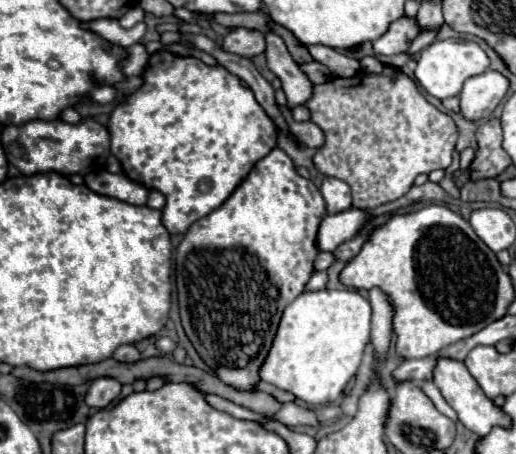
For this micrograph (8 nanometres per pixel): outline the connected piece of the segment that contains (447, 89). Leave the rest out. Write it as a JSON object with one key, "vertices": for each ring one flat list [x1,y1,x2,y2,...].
{"vertices":[[449,38,449,40,435,40,431,46,421,50,421,56,419,56,417,68,415,68,415,76,417,76,419,84,425,88,425,92,429,92,431,96,435,96,439,100,445,100,451,96,459,96,463,82,469,76,483,74,487,68,489,68,489,58,481,50,479,44,469,42,469,40]]}

